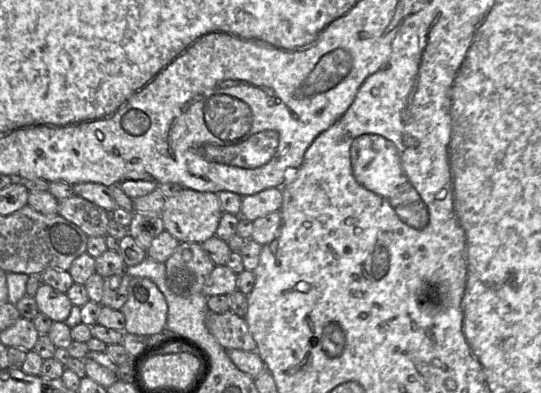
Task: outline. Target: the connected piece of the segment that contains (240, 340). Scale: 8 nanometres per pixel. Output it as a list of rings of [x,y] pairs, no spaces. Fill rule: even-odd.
[[[208,309],[205,324],[225,349],[257,351],[257,344],[249,331],[245,318],[239,317],[231,310],[216,313]]]

